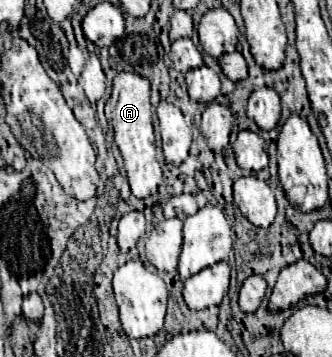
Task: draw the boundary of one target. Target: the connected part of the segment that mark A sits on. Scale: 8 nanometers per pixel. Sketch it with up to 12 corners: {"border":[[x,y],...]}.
{"border":[[120,72],[105,105],[136,198],[156,192],[150,82]]}

